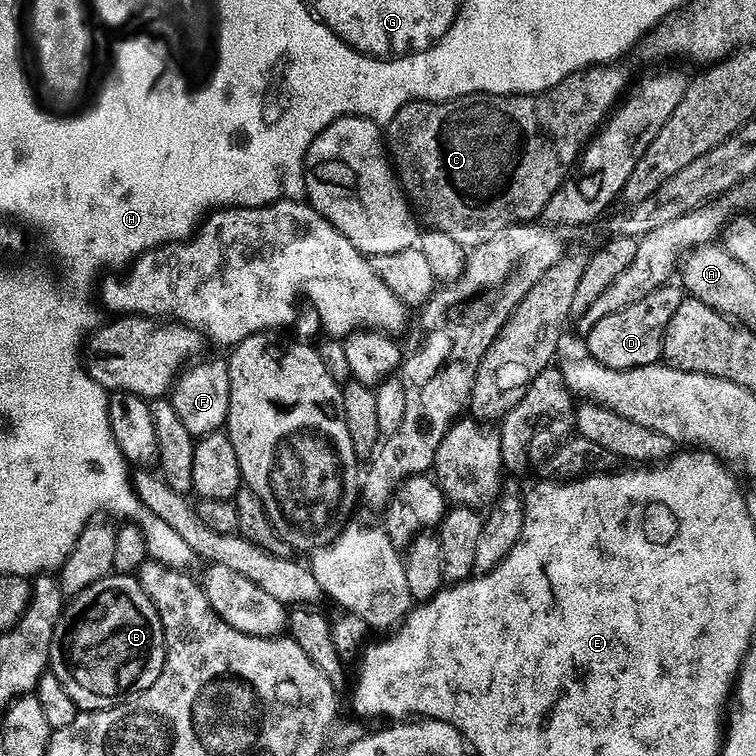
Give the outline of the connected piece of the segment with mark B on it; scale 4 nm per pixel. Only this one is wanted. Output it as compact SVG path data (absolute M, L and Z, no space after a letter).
M111 574L105 576L103 580L94 582L88 589L71 597L64 605L64 612L60 616L58 626L54 630L54 638L48 647L50 671L56 675L58 682L62 682L62 690L66 690L66 694L70 694L70 698L74 698L77 709L84 714L103 712L105 708L109 707L110 702L119 701L135 692L145 692L150 686L154 686L154 682L158 682L158 678L164 673L164 663L167 657L168 647L164 644L164 627L160 621L160 615L154 606L154 602L144 593L144 588L135 575Z

